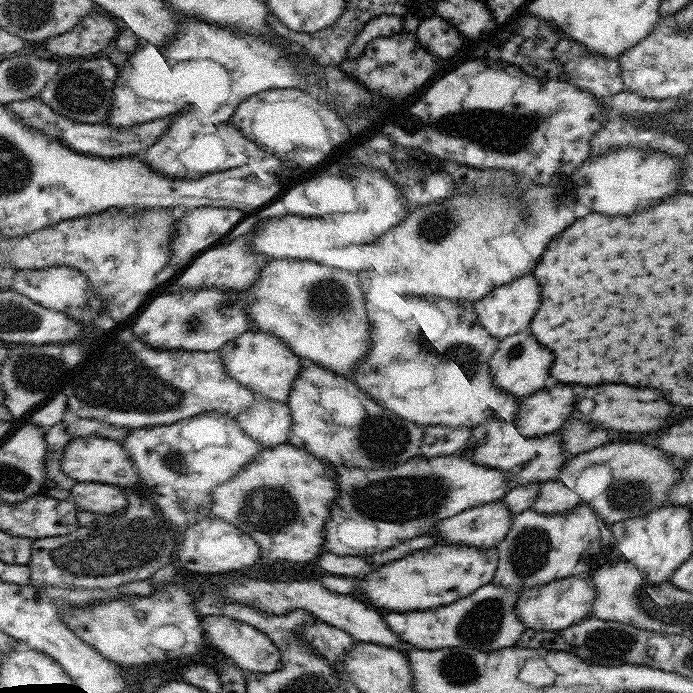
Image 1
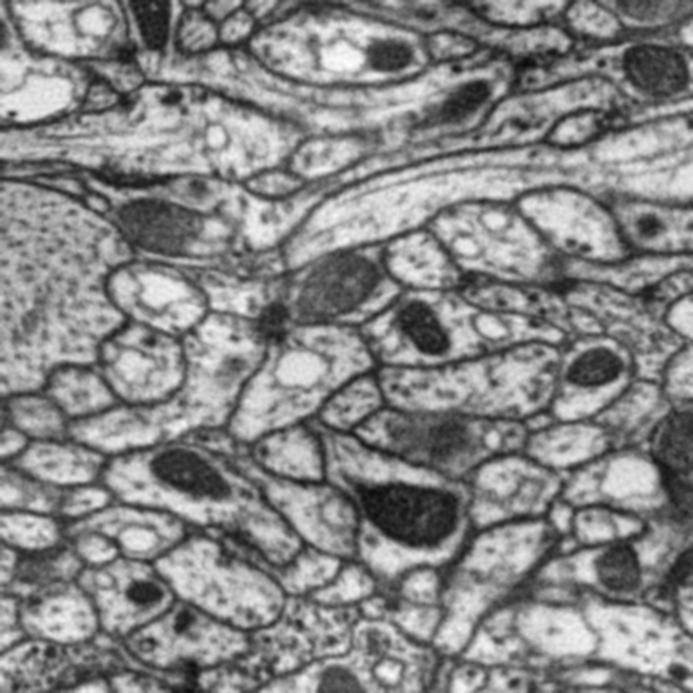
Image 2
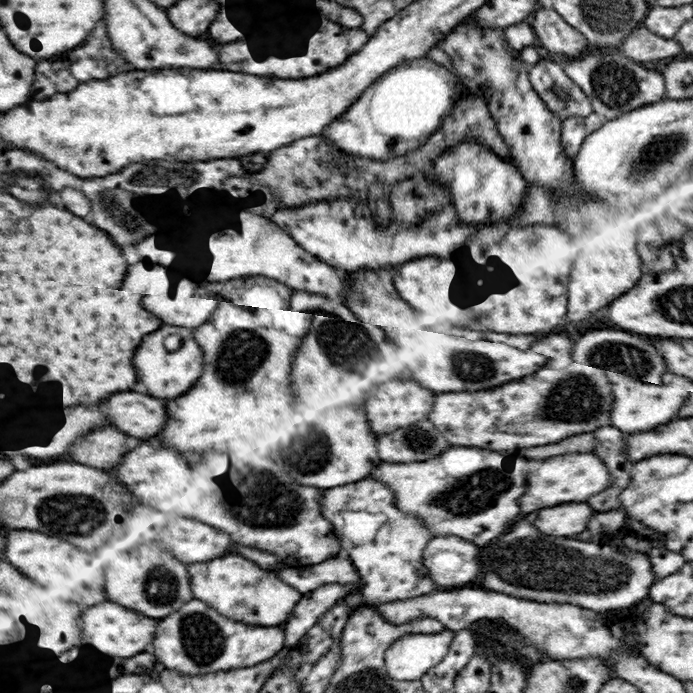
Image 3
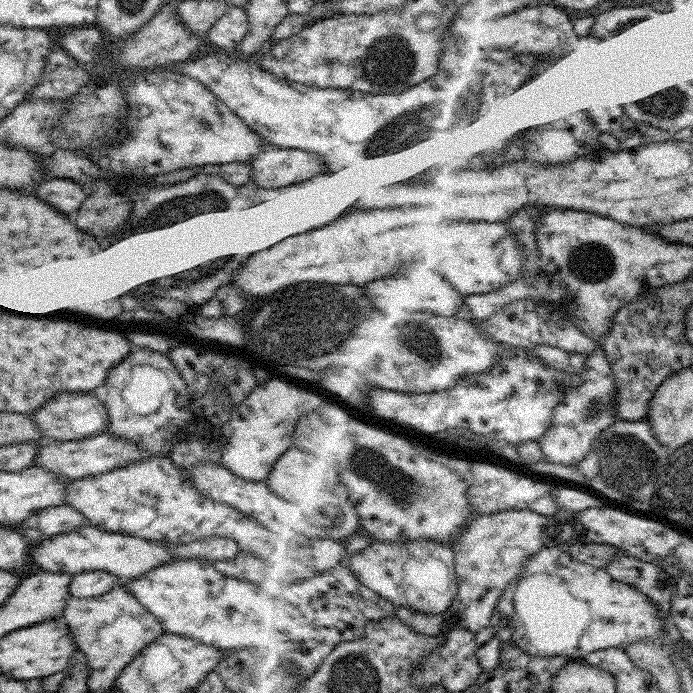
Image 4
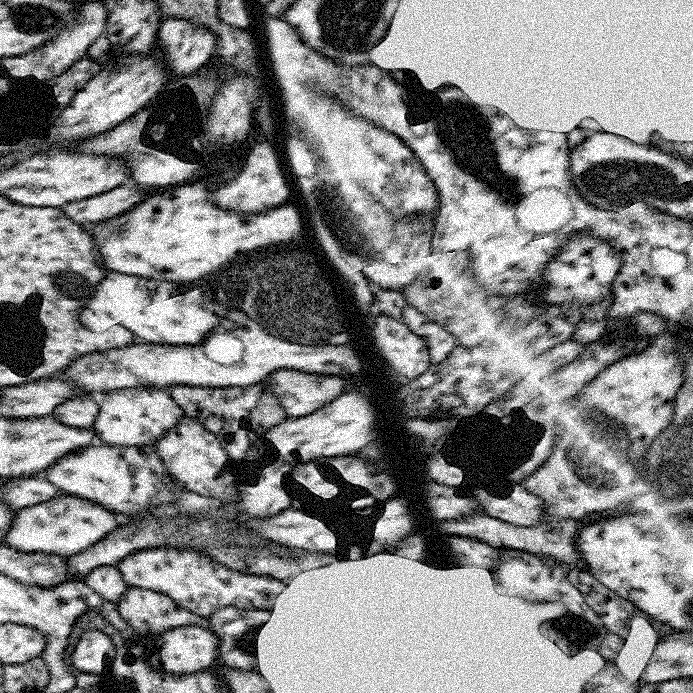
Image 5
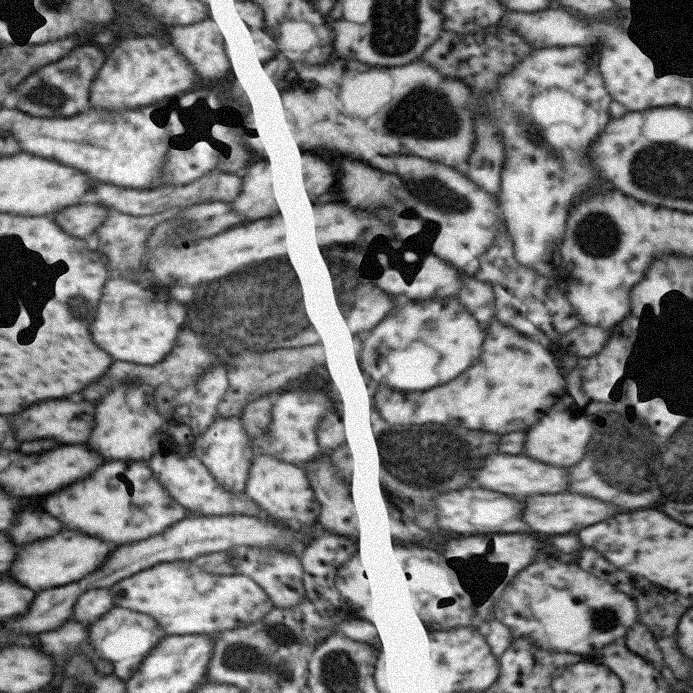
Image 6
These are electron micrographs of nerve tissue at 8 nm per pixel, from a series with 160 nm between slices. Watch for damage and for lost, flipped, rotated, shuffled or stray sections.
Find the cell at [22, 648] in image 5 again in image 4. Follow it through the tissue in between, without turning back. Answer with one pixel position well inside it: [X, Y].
[30, 654]

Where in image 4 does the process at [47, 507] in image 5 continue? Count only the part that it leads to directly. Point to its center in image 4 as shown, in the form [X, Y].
[87, 549]

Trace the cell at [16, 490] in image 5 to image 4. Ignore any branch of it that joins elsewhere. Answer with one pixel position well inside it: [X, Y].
[47, 525]

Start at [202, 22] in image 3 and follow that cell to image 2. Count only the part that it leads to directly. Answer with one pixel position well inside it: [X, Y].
[195, 34]

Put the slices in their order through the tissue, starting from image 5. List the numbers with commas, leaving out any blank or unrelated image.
5, 6, 4, 2, 3, 1

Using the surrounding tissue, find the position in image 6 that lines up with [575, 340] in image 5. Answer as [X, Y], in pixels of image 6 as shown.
[589, 345]

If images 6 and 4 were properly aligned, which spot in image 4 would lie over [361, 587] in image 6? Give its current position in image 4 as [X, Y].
[385, 576]

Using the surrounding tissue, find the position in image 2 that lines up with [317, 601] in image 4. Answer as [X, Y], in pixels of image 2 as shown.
[308, 608]

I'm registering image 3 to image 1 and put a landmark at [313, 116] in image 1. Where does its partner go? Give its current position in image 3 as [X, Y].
[391, 87]

